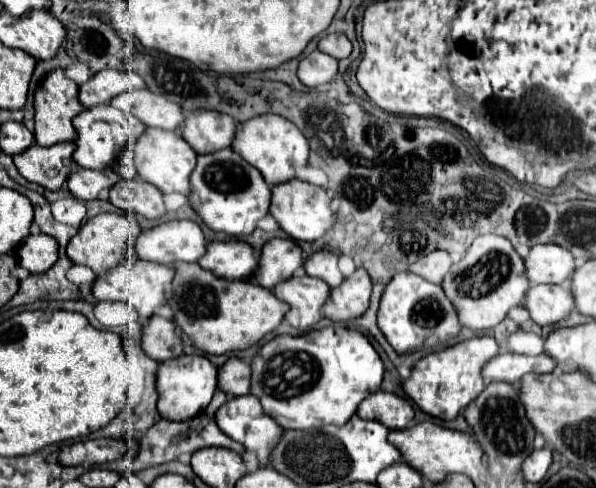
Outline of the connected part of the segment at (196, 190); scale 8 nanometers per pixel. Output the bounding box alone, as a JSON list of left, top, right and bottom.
[190,149,270,237]

